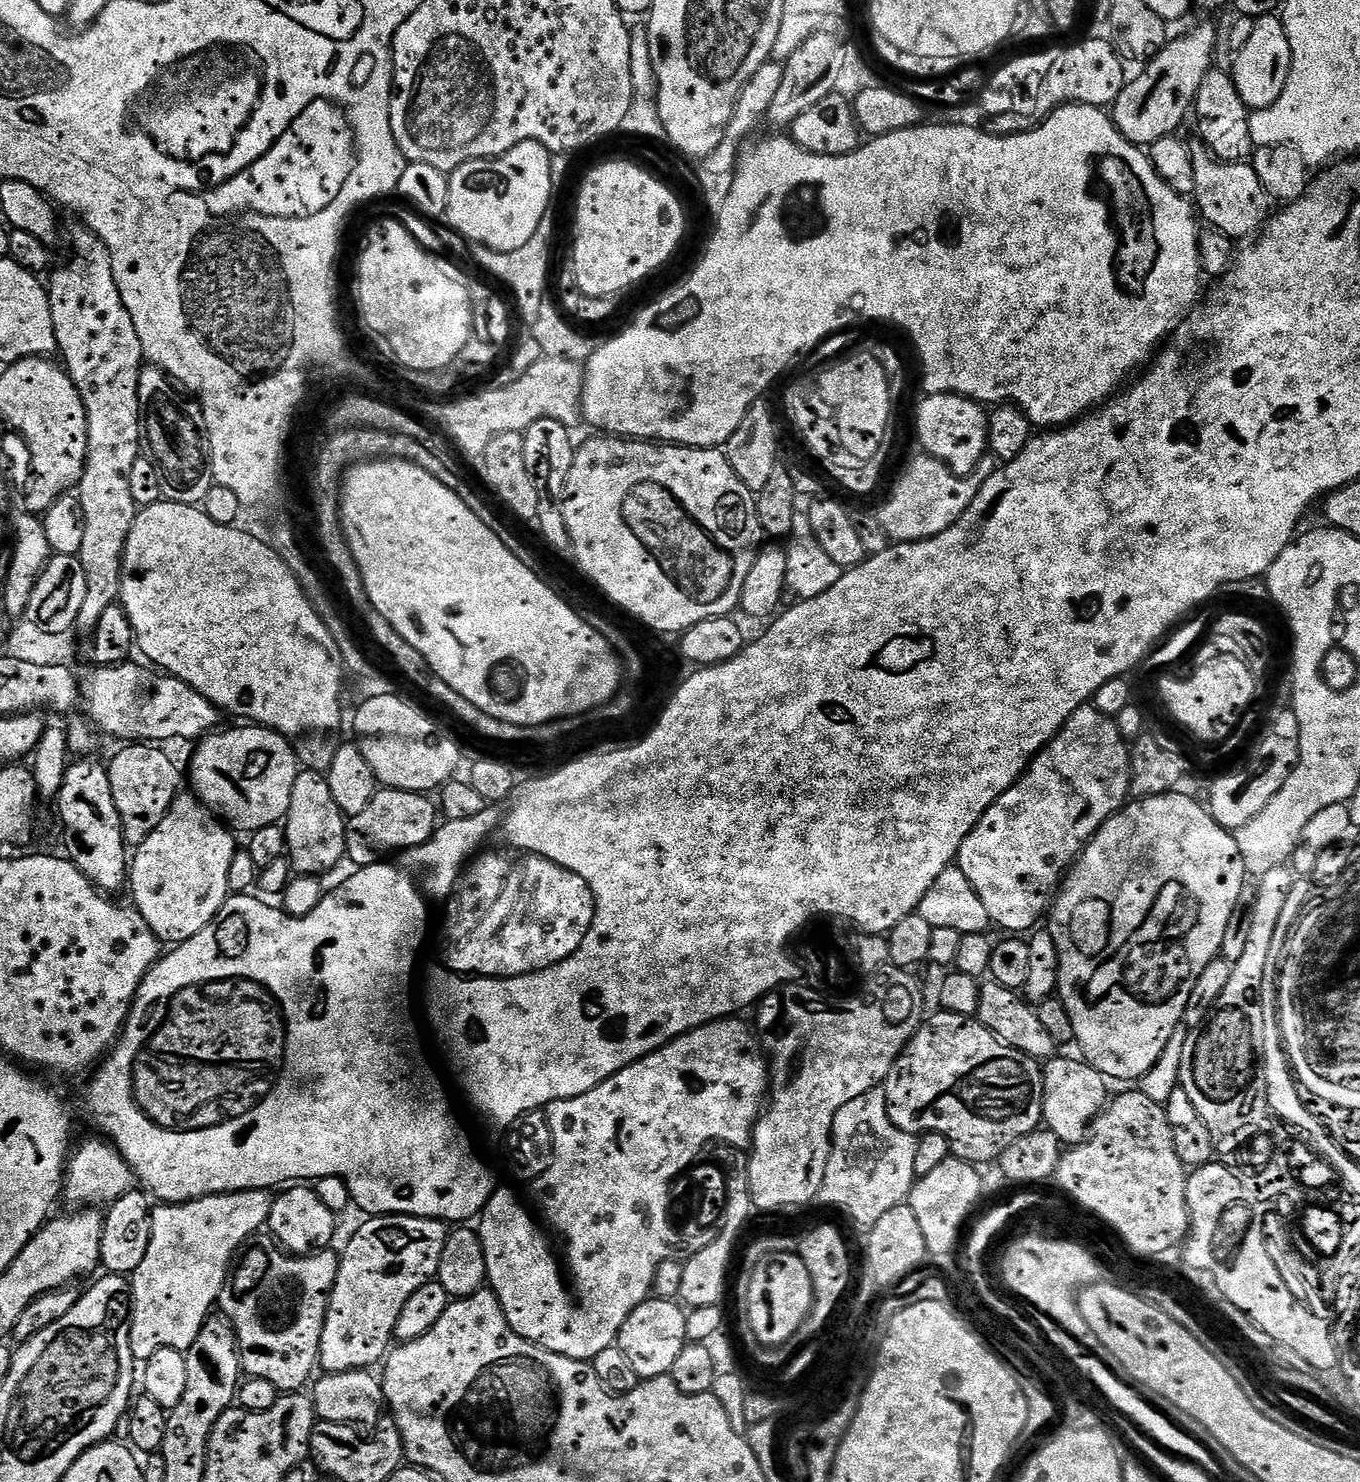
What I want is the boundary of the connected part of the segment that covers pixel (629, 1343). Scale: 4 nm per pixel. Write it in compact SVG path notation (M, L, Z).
M649 1298L632 1311L630 1318L626 1318L620 1331L618 1347L622 1354L626 1354L630 1366L634 1366L634 1374L638 1374L641 1381L671 1373L678 1354L682 1354L682 1350L690 1342L686 1334L687 1317L688 1312L676 1300Z

